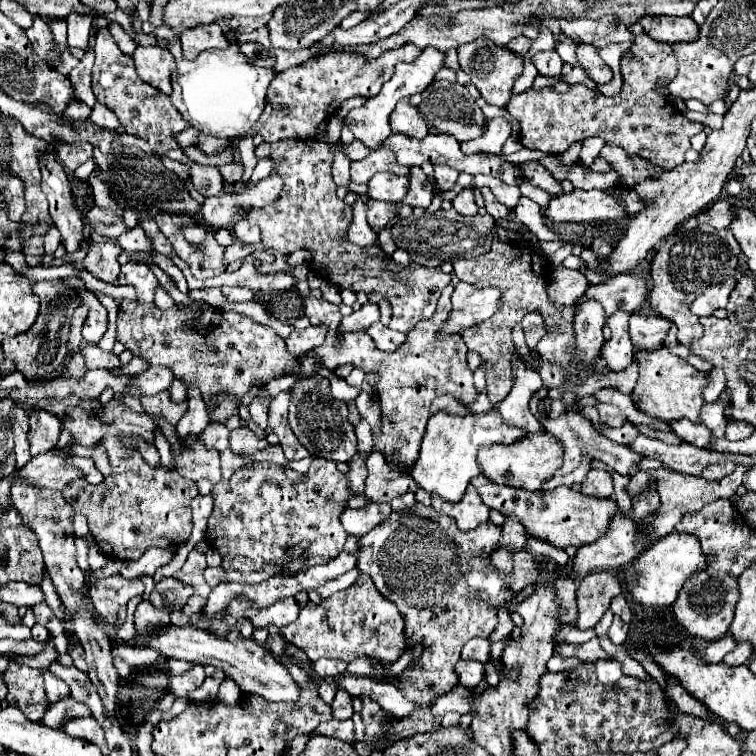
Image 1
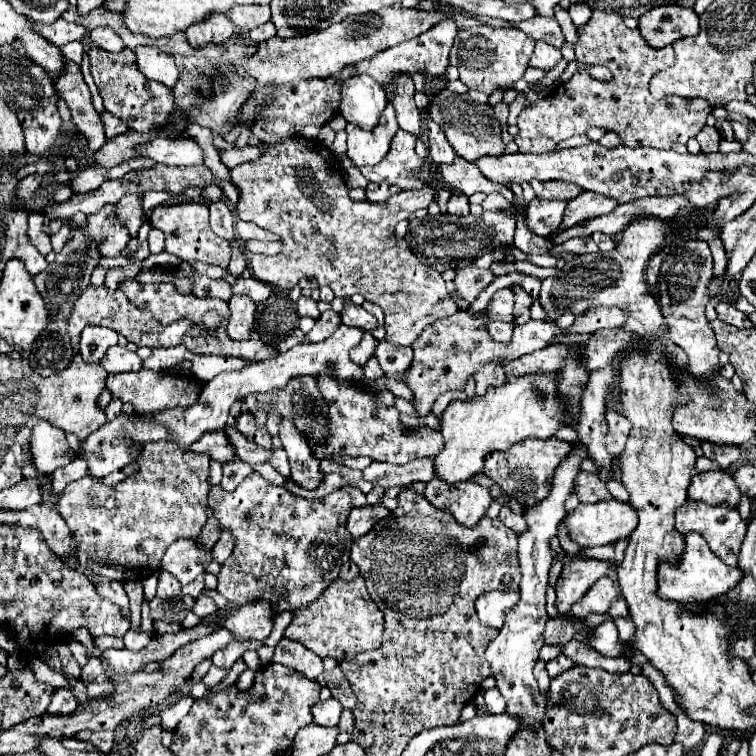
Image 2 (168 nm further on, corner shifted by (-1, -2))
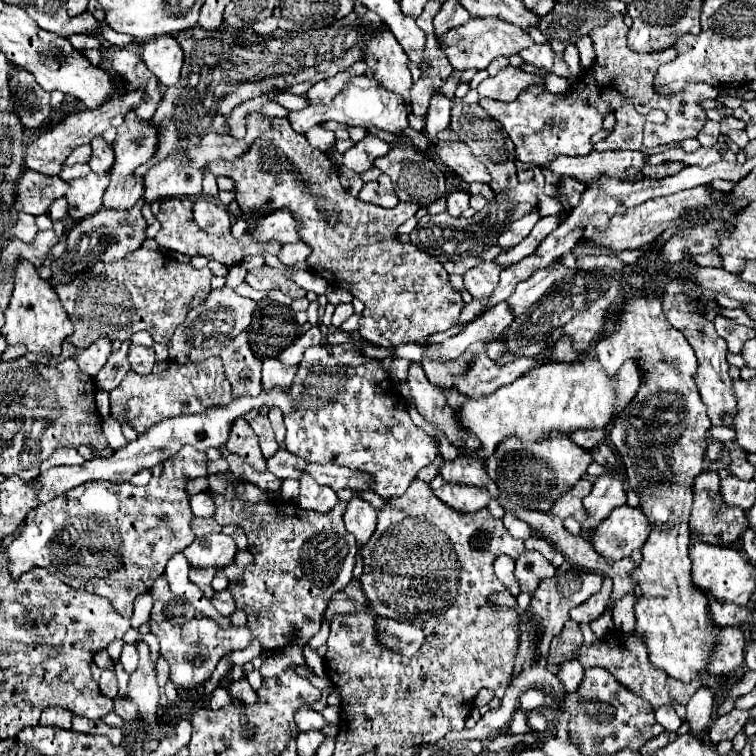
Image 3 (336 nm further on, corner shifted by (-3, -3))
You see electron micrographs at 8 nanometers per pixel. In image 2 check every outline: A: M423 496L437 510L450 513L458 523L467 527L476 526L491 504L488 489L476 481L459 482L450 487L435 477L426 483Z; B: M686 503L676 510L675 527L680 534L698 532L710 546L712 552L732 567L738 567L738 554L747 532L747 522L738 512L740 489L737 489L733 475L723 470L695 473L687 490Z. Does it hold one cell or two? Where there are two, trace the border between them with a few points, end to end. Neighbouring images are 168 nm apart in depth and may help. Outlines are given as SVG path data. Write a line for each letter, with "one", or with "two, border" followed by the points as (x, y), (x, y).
A: one
B: two, border (688, 499), (703, 501), (706, 504), (726, 503), (736, 507)

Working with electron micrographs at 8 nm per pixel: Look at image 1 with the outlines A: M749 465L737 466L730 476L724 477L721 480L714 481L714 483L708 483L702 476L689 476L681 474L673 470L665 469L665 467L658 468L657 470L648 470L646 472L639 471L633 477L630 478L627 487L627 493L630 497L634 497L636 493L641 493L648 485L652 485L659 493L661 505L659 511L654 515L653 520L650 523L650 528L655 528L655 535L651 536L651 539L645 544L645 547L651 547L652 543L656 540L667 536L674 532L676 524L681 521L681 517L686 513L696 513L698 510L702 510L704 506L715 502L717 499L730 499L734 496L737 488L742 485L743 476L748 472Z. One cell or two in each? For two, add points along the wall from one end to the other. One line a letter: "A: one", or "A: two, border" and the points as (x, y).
A: one

